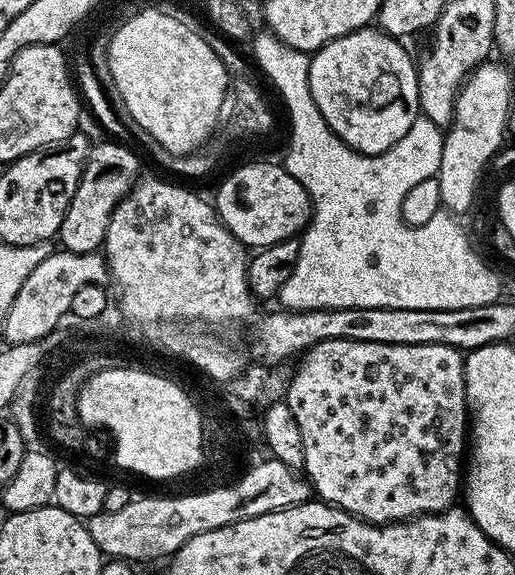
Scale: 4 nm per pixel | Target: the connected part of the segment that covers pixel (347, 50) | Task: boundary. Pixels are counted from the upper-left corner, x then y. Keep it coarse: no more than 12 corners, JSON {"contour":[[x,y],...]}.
{"contour":[[377,26],[312,53],[311,98],[356,152],[419,119],[417,64]]}

